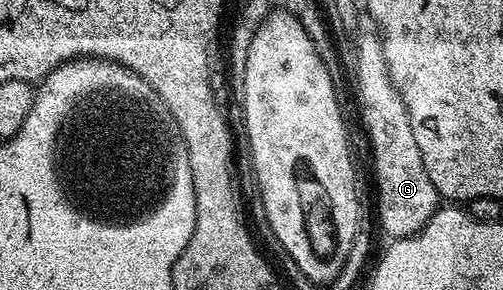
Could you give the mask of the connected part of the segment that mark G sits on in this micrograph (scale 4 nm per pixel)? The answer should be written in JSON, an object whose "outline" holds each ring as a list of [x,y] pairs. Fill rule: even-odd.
{"outline":[[[371,30],[371,32],[369,31],[365,31],[363,32],[357,39],[357,45],[355,47],[356,51],[355,51],[355,75],[357,77],[357,97],[359,99],[359,107],[361,109],[361,119],[363,121],[363,125],[367,131],[367,135],[371,141],[371,147],[373,149],[373,169],[375,171],[375,179],[377,181],[377,207],[375,206],[375,213],[377,216],[377,221],[378,221],[378,215],[379,215],[379,221],[381,223],[381,227],[382,229],[389,235],[388,238],[391,239],[398,239],[400,237],[411,237],[413,234],[415,233],[419,233],[420,230],[423,229],[425,223],[428,222],[428,219],[432,217],[432,215],[436,212],[436,210],[439,208],[439,204],[441,201],[440,195],[439,193],[436,191],[436,188],[433,187],[433,181],[429,178],[429,173],[427,170],[425,170],[425,163],[422,162],[422,158],[421,158],[421,153],[418,150],[418,146],[417,146],[417,139],[414,138],[413,136],[413,127],[410,126],[409,124],[409,115],[408,115],[408,109],[405,107],[405,103],[404,101],[401,99],[400,97],[400,93],[398,91],[396,91],[396,87],[394,85],[394,83],[392,82],[392,77],[390,75],[388,75],[388,64],[385,63],[385,55],[384,55],[384,49],[383,49],[383,43],[382,43],[382,38],[379,37],[379,35],[376,32],[373,32]]]}

